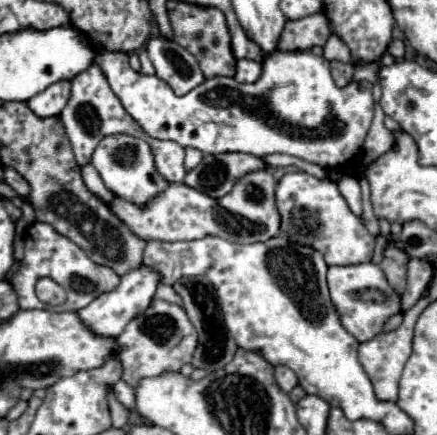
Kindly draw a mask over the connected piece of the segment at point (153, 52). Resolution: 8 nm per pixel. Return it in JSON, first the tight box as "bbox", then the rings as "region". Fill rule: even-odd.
{"bbox":[146,37,206,95],"region":[[[156,37],[148,41],[146,51],[156,69],[156,75],[164,79],[176,95],[186,95],[206,81],[196,57],[176,41]]]}

